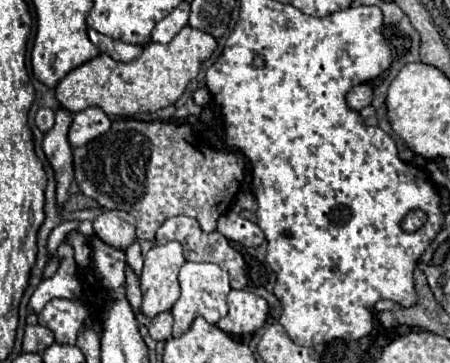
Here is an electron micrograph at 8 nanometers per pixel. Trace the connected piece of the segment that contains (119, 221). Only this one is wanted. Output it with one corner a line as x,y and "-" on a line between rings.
106,210
94,220
94,232
106,244
126,250
134,240
134,218
122,210

